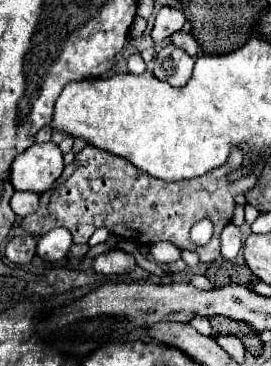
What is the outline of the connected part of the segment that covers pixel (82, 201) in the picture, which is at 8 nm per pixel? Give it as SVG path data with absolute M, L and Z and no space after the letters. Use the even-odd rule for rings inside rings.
M85 146L79 154L75 154L75 162L65 166L55 186L39 196L37 212L25 216L21 228L37 238L55 226L63 226L73 234L73 242L77 244L87 244L97 228L107 228L113 236L123 240L137 240L139 244L147 246L165 240L181 250L195 250L201 256L201 262L213 262L221 254L219 234L233 218L233 196L243 194L253 186L249 178L241 178L237 182L227 180L227 174L241 164L243 150L233 146L225 166L219 166L201 178L165 182L145 172L139 174L139 168L121 156L113 156L111 152L99 150L95 146ZM201 218L209 218L215 228L213 238L205 246L207 250L193 246L189 240L191 226Z

